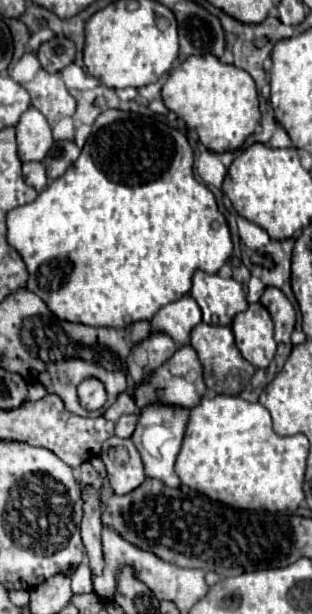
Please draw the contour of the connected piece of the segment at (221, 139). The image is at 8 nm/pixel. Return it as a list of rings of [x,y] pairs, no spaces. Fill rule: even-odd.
[[[195,55],[177,65],[163,83],[165,107],[179,113],[187,127],[197,131],[199,141],[215,151],[237,151],[261,121],[253,77],[235,65],[221,63],[215,55]]]

